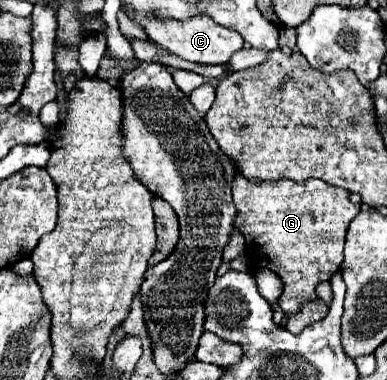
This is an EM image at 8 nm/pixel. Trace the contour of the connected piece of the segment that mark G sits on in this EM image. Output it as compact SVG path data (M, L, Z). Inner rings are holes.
M236 174L232 182L232 194L238 208L234 224L246 238L244 254L250 262L250 272L256 272L260 268L270 268L272 272L276 272L284 282L284 292L278 298L278 304L286 314L294 314L304 302L316 298L314 290L318 282L328 280L334 272L340 270L346 228L360 212L360 204L352 204L348 200L350 192L346 192L344 188L336 188L312 178L308 178L306 182L294 182L290 178L280 178L278 182L250 182L248 178Z

